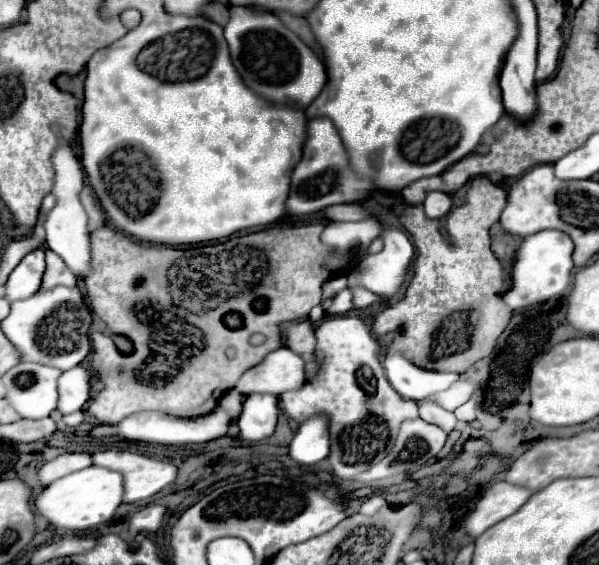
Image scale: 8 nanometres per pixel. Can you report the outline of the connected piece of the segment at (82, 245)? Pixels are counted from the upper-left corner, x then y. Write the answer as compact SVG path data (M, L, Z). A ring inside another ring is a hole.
M62 144L54 156L54 170L56 170L56 184L52 194L58 198L56 206L44 216L44 230L46 230L46 244L50 250L54 250L62 260L68 264L68 268L78 276L86 278L90 274L90 232L88 232L88 214L84 206L80 204L80 190L84 184L84 172L78 158L72 154L72 148Z

